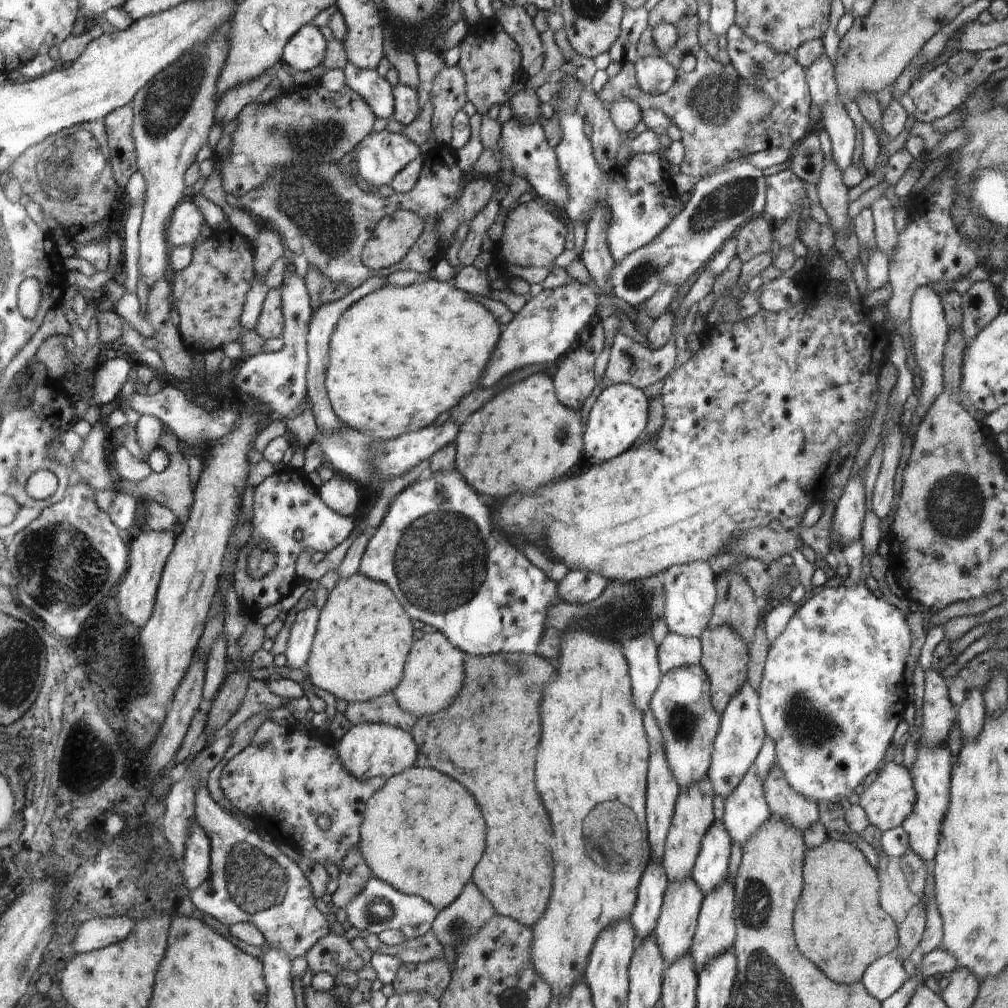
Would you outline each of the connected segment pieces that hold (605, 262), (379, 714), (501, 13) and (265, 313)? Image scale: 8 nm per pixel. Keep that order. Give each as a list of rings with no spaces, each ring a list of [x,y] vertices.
[[[600,201],[587,220],[585,244],[578,257],[588,269],[596,286],[606,294],[611,294],[608,277],[616,263],[612,258],[607,241],[610,217],[611,214],[605,202]]]
[[[392,691],[364,702],[349,702],[344,716],[354,725],[362,723],[386,723],[411,732],[418,717],[404,712]]]
[[[506,5],[496,12],[494,18],[503,24],[505,31],[516,39],[523,50],[523,65],[528,77],[542,69],[543,52],[540,30],[533,25],[533,18],[520,5]]]
[[[270,289],[254,330],[265,341],[282,336],[284,332],[282,293],[280,289]]]

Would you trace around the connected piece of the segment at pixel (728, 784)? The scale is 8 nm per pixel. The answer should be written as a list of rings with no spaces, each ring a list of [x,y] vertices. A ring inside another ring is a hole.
[[[744,683],[742,690],[730,700],[721,714],[719,731],[713,742],[708,778],[712,781],[717,795],[726,800],[734,792],[758,758],[766,736],[766,726],[759,712],[759,692],[750,683]]]

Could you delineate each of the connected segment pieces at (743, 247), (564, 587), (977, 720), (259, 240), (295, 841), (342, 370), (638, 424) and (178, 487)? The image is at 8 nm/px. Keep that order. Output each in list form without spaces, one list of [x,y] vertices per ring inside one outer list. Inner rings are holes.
[[[764,215],[751,218],[741,226],[735,234],[738,258],[746,262],[757,254],[770,253],[774,229],[775,225]]]
[[[571,570],[558,582],[557,598],[570,604],[589,603],[602,594],[607,584],[600,573]]]
[[[975,688],[974,691],[970,692],[970,695],[967,696],[964,703],[957,710],[962,740],[975,739],[982,730],[987,715],[981,690]]]
[[[263,227],[258,231],[258,236],[253,239],[252,244],[255,244],[256,276],[263,281],[271,264],[280,257],[284,257],[283,238],[276,232]]]
[[[266,719],[250,744],[225,766],[220,782],[226,798],[248,816],[249,822],[266,830],[266,814],[270,814],[274,835],[281,841],[314,862],[323,865],[330,862],[340,868],[347,854],[359,846],[359,828],[366,803],[387,779],[358,778],[349,773],[336,752],[332,735],[318,728],[312,726],[301,732],[297,724],[283,726]],[[260,810],[264,816],[260,816]],[[320,814],[332,818],[328,832],[316,825]]]
[[[430,280],[424,284],[414,283],[408,286],[386,285],[381,289],[369,292],[361,299],[358,299],[337,322],[329,340],[328,364],[325,372],[325,391],[328,400],[331,402],[334,414],[352,429],[359,430],[361,433],[370,433],[372,437],[380,438],[383,441],[398,438],[400,435],[420,430],[432,424],[439,414],[442,414],[448,408],[452,408],[454,404],[458,404],[458,400],[462,396],[466,396],[468,392],[474,390],[476,384],[480,384],[480,374],[484,376],[484,370],[488,368],[492,354],[498,346],[500,340],[500,326],[496,322],[496,318],[482,308],[471,294],[463,290],[450,287],[446,281]]]
[[[618,383],[604,388],[588,416],[587,432],[584,435],[588,463],[606,463],[607,460],[619,457],[624,451],[632,448],[644,435],[649,406],[649,398],[641,388],[636,388],[633,384]]]
[[[172,450],[170,465],[162,472],[153,472],[141,481],[119,479],[118,492],[161,502],[174,510],[180,527],[187,523],[196,502],[194,485],[190,481],[190,462],[180,450]]]

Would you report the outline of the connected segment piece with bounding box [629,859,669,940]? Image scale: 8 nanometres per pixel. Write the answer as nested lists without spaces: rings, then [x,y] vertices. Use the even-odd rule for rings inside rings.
[[[652,859],[640,877],[636,902],[629,916],[641,940],[654,930],[668,883],[663,864]]]

